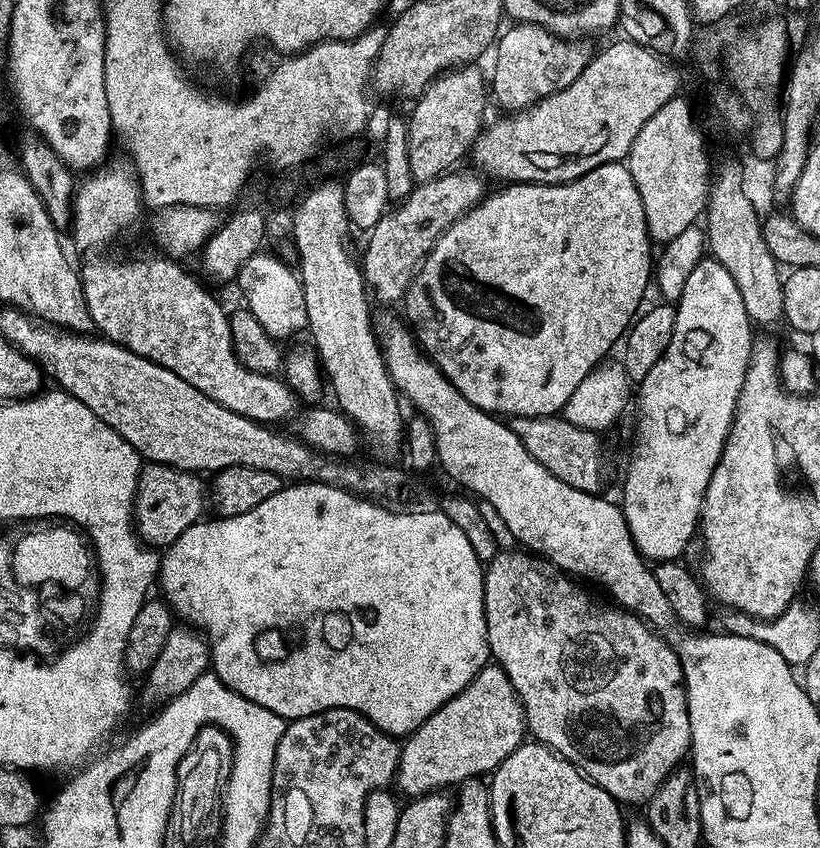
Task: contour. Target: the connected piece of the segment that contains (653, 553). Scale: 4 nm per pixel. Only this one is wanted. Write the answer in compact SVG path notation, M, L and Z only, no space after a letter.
M705 258L701 260L698 266L694 266L694 271L691 272L690 278L686 278L686 290L675 305L675 310L676 321L674 322L674 334L670 338L670 346L666 346L666 354L662 354L662 358L658 358L654 370L650 370L650 374L646 374L646 378L639 381L636 390L636 401L634 404L634 408L636 406L638 410L636 416L636 436L632 446L632 458L626 470L622 498L620 498L620 505L624 509L624 517L627 520L628 529L634 538L635 546L639 550L640 555L647 561L658 564L679 559L682 556L680 554L685 550L692 536L695 537L697 533L705 491L709 486L710 478L713 477L714 466L721 460L728 432L732 428L732 420L736 416L738 394L742 390L742 382L746 378L748 364L752 361L752 350L754 347L754 339L752 340L754 325L751 318L747 316L742 296L738 292L734 278L731 277L730 271L726 270L724 265L713 258Z

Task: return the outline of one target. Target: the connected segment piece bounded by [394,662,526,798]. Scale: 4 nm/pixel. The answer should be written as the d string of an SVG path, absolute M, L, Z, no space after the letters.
M489 662L463 690L450 698L450 702L434 710L434 714L430 714L430 718L426 718L426 722L422 722L422 726L418 726L403 741L394 777L395 787L400 787L405 792L405 797L415 798L427 796L437 790L448 790L444 788L451 784L459 786L466 780L487 777L506 758L510 758L510 754L514 754L514 750L518 750L525 740L524 707L520 705L518 694L500 665Z

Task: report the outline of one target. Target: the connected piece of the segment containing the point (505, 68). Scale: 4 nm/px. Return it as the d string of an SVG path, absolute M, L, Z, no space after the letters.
M516 22L511 26L499 33L494 45L496 65L492 76L490 72L491 95L504 110L528 108L558 90L566 90L594 55L594 48L583 44L583 39L556 36L537 24Z

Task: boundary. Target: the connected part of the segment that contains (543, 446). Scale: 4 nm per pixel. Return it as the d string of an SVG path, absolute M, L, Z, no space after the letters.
M563 415L554 416L518 416L511 417L510 427L514 434L530 450L554 478L562 478L566 486L574 486L574 490L603 493L608 484L608 456L604 453L604 444L595 431L582 429L564 420Z

